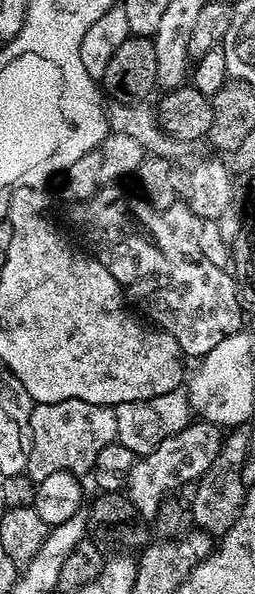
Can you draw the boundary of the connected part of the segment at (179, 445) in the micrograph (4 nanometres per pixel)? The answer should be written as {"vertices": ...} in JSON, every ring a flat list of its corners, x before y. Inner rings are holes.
{"vertices":[[194,419,188,427,184,427,184,431,164,439,164,443,156,447,156,451,143,453,135,460,126,480,124,492,143,521,153,522,159,507,171,495,177,494,178,489,183,487,184,483,198,482,202,478,204,471,212,467,212,459,220,455,223,436,223,430,212,422]]}

